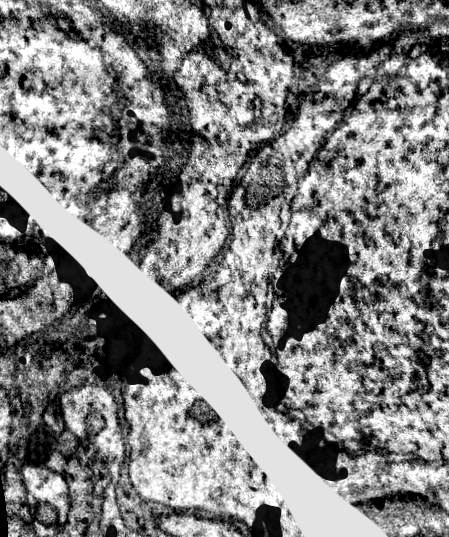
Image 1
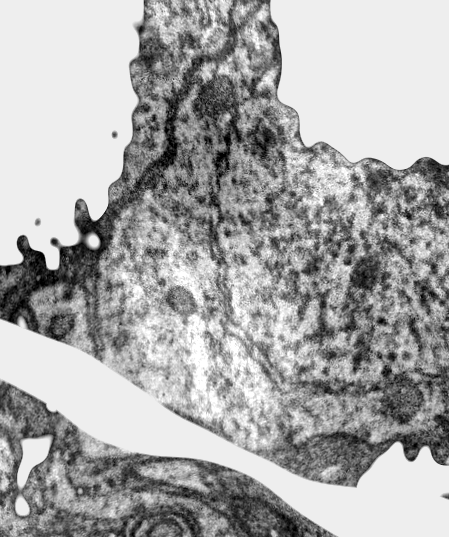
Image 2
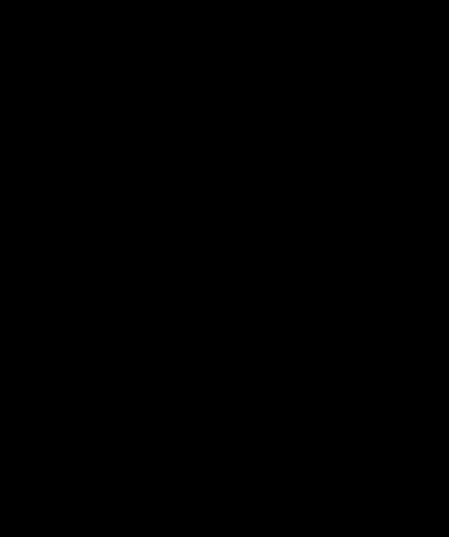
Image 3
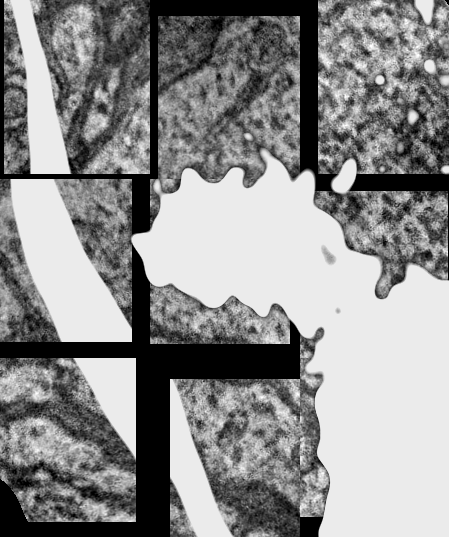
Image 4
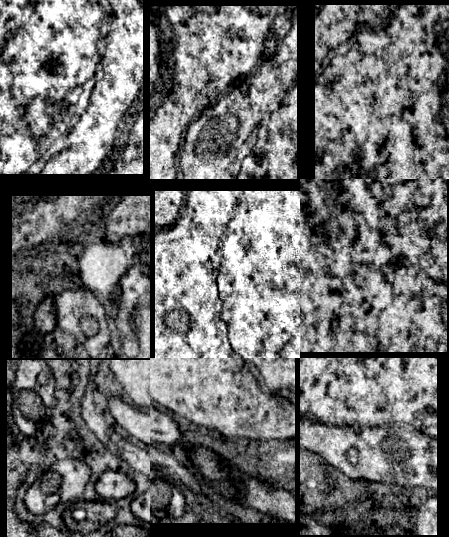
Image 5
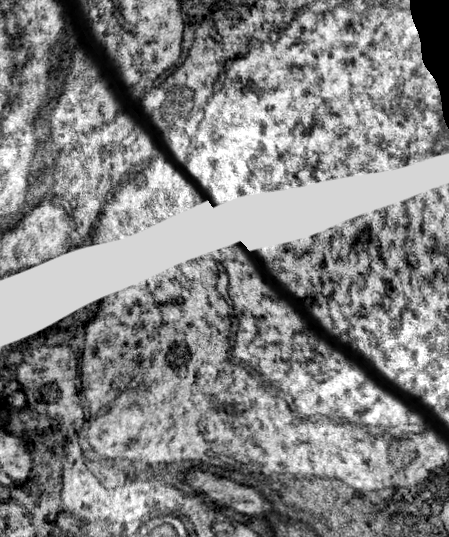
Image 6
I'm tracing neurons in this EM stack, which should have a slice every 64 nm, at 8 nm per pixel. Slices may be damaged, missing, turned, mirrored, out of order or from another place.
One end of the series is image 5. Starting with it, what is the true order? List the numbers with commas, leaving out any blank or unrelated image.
5, 1, 2, 4, 6

